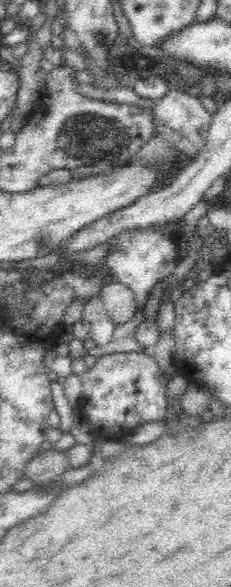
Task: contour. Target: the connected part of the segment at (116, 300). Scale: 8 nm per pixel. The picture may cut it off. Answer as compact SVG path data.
M108 280L106 285L102 286L98 297L102 300L107 316L112 319L115 326L130 321L137 312L134 292L126 284Z

